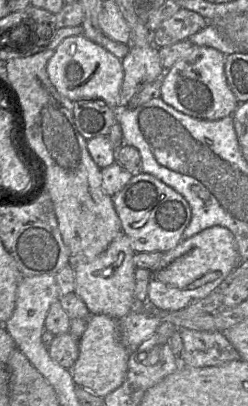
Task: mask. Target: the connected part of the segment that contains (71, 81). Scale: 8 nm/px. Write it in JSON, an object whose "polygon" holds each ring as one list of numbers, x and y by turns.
{"polygon":[[84,35,65,38,54,49,46,71,59,94,70,101,102,100,113,110,117,109,124,78,122,61]]}

